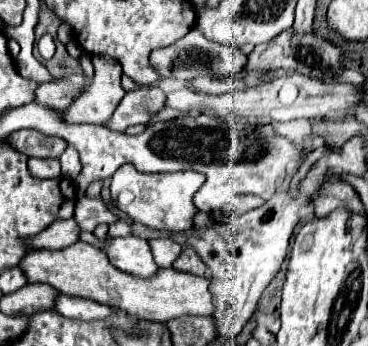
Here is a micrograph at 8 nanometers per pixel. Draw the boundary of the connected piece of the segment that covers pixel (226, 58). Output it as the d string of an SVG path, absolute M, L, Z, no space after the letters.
M194 27L190 33L186 33L186 37L182 37L174 45L164 47L164 49L156 49L152 53L150 61L160 71L162 77L188 81L188 79L194 79L194 77L228 77L228 75L236 75L246 65L246 55L238 49L238 57L234 57L230 53L230 49L202 37L202 33L198 33L198 29Z

